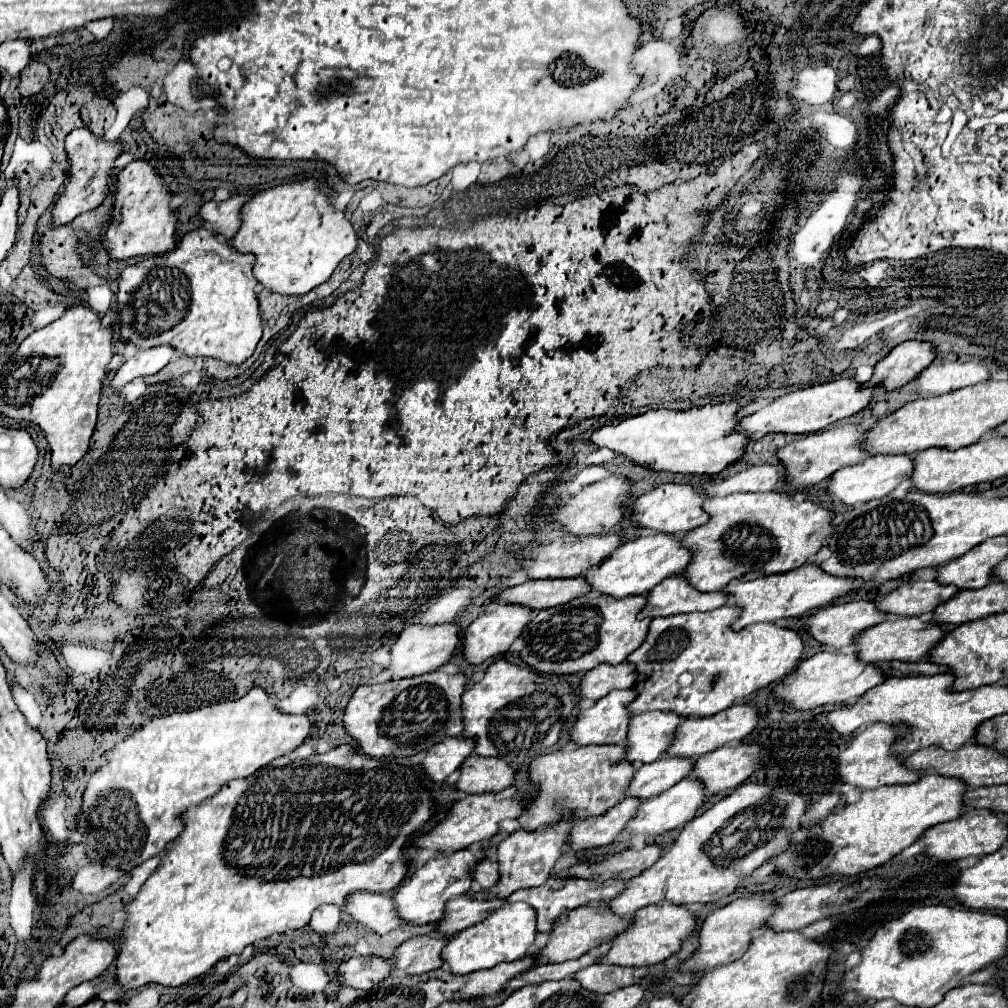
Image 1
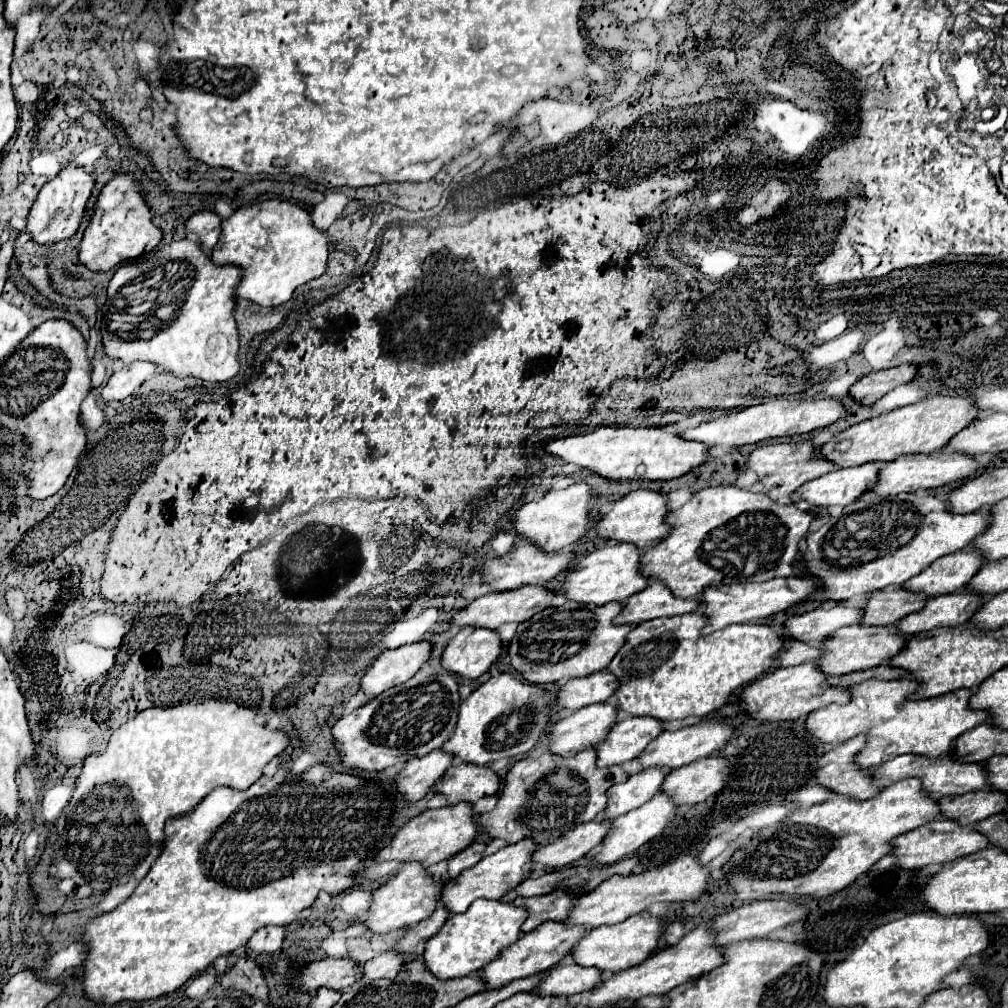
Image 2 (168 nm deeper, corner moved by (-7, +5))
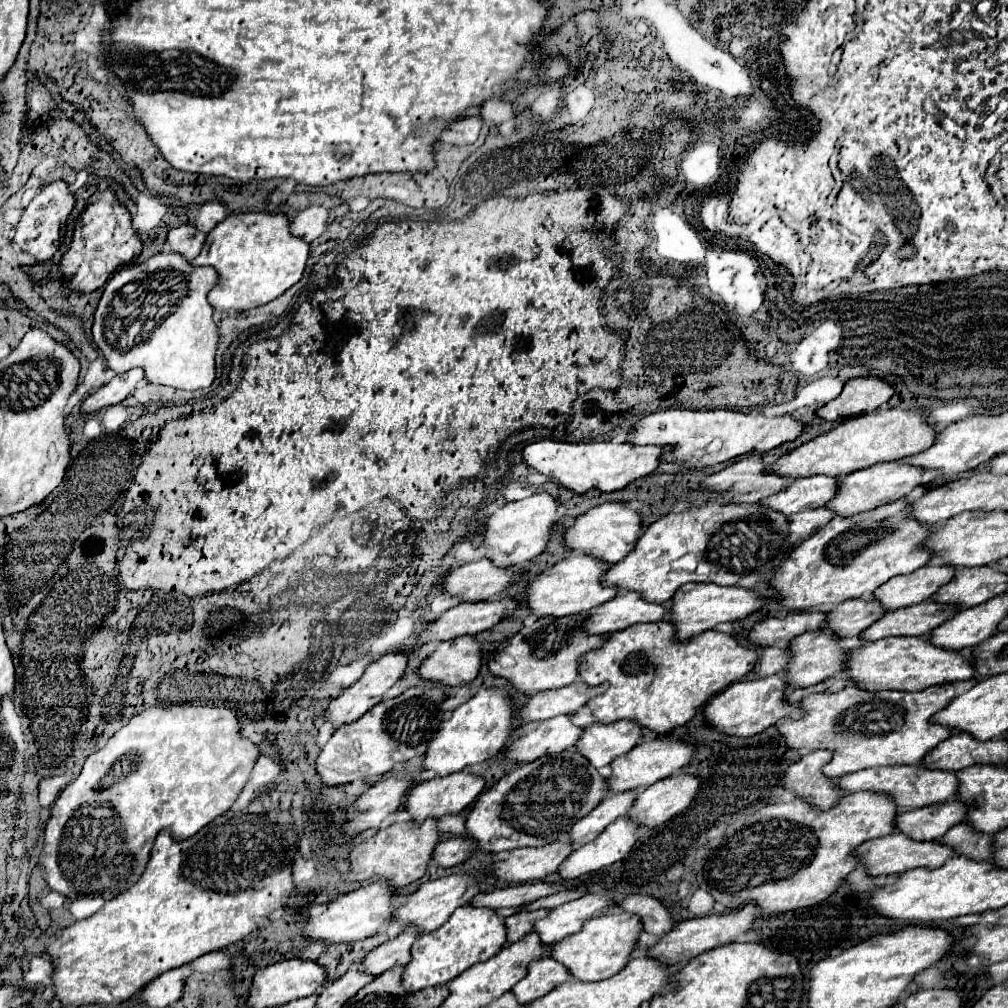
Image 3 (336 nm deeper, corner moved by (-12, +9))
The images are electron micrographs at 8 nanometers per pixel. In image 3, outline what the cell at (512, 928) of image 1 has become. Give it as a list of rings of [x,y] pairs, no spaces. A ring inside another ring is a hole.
[[[473,905],[459,907],[445,925],[441,925],[437,931],[431,931],[429,935],[421,935],[413,943],[411,947],[413,959],[405,967],[403,985],[407,987],[407,991],[419,991],[425,987],[449,983],[471,965],[493,957],[503,945],[505,945],[505,919],[501,919],[495,913],[495,909]]]

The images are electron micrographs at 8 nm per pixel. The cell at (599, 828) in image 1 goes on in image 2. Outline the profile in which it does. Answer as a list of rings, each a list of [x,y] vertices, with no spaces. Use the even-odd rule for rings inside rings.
[[[584,823],[576,829],[568,831],[560,839],[556,839],[550,845],[544,845],[534,851],[532,865],[542,865],[544,869],[562,869],[570,865],[572,861],[578,861],[588,851],[600,845],[600,839],[604,839],[604,831],[608,831],[610,823]]]

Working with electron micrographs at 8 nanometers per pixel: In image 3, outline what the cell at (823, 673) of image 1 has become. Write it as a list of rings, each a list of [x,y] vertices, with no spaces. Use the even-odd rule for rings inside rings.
[[[775,673],[763,679],[749,679],[749,681],[733,683],[705,705],[705,719],[715,729],[727,735],[739,735],[739,737],[757,735],[765,731],[767,727],[775,725],[783,717],[803,715],[799,705],[791,705],[787,701],[787,689],[789,689],[789,683],[785,681],[785,673]]]

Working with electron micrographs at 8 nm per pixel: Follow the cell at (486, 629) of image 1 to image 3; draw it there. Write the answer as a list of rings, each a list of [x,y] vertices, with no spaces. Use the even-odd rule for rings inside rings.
[[[463,635],[441,643],[435,653],[423,661],[419,673],[423,679],[441,681],[445,685],[471,683],[481,669],[481,661],[481,643],[473,635]]]

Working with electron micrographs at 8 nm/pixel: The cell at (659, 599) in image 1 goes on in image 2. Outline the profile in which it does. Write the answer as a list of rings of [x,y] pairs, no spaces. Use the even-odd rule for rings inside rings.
[[[652,581],[648,587],[632,597],[628,597],[622,605],[620,615],[614,617],[614,623],[644,623],[648,619],[658,619],[658,617],[676,617],[684,613],[692,613],[700,607],[698,599],[676,599],[664,583]]]

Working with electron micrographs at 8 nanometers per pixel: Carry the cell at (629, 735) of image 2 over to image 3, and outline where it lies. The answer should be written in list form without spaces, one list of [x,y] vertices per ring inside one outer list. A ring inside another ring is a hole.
[[[637,721],[593,723],[577,741],[577,751],[597,769],[609,765],[619,755],[629,753],[643,739],[643,727]]]

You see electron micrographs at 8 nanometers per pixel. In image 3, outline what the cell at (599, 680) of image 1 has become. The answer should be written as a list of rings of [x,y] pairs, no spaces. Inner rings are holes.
[[[575,681],[561,689],[535,693],[531,697],[531,701],[521,709],[523,723],[545,721],[545,719],[551,719],[557,715],[575,713],[601,691],[605,691],[605,683],[601,683],[601,687],[585,687],[581,681]]]

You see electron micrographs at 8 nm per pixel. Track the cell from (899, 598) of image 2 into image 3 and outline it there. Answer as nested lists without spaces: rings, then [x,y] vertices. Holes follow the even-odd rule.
[[[849,599],[829,611],[829,629],[837,637],[855,637],[885,613],[887,609],[877,599]]]

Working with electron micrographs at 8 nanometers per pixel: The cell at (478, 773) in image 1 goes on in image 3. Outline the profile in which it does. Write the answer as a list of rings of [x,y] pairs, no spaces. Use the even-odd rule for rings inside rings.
[[[469,771],[449,773],[445,777],[435,777],[415,785],[405,799],[405,809],[411,813],[411,819],[417,821],[423,821],[427,817],[443,817],[447,813],[459,813],[465,807],[469,807],[481,795],[483,789],[485,789],[485,779],[479,775],[473,775]]]

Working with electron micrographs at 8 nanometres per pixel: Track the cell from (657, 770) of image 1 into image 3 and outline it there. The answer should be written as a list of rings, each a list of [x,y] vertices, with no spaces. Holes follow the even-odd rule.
[[[621,791],[621,795],[609,795],[605,797],[587,817],[583,817],[579,823],[571,829],[571,841],[575,845],[585,845],[593,841],[613,819],[623,817],[629,807],[633,807],[639,791]]]

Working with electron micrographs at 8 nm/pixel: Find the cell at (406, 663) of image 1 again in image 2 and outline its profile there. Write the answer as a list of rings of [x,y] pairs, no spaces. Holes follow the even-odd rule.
[[[410,643],[392,651],[384,651],[364,673],[360,681],[360,691],[364,691],[366,701],[378,697],[390,687],[406,683],[430,657],[430,643]]]

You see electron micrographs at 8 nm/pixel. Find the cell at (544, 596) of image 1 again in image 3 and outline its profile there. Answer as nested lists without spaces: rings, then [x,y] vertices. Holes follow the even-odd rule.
[[[505,597],[495,601],[477,601],[477,603],[459,603],[457,607],[445,611],[435,619],[429,629],[419,637],[421,643],[431,641],[449,641],[461,635],[477,635],[479,631],[493,629],[503,617],[513,615],[519,609],[519,601]]]

